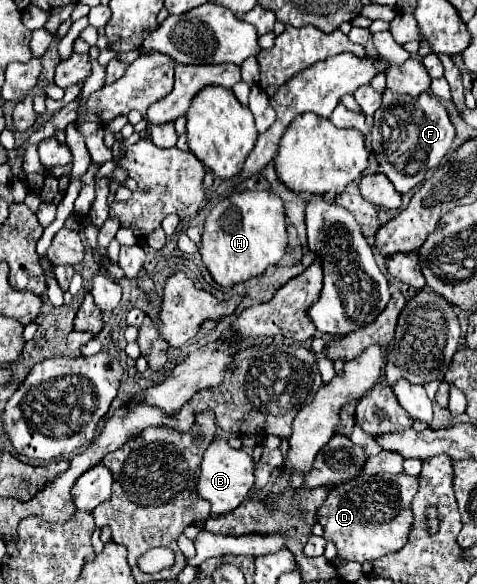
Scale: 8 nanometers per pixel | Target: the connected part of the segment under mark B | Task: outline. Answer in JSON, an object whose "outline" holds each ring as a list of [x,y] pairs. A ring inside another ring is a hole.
{"outline":[[[224,438],[214,440],[204,452],[202,470],[198,478],[198,496],[212,504],[214,514],[226,514],[238,508],[254,486],[254,460],[246,450],[234,450],[226,444]]]}

